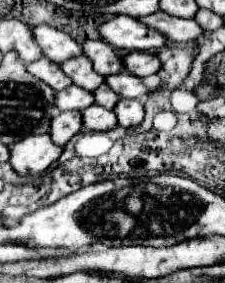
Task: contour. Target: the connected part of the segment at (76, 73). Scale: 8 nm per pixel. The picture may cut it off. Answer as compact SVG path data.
M80 56L80 58L72 58L72 60L66 60L62 64L62 70L66 72L66 76L72 78L72 82L84 90L90 90L94 92L100 84L104 84L104 76L96 74L94 68L92 68L92 60L88 60L86 56Z

